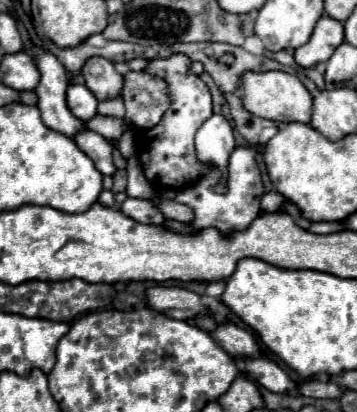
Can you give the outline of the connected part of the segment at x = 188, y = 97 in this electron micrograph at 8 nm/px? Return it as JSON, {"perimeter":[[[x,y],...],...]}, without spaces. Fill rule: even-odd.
{"perimeter":[[[174,53],[164,59],[150,59],[148,67],[144,69],[150,75],[156,75],[166,81],[170,107],[162,115],[162,119],[152,129],[138,129],[136,131],[136,145],[138,157],[144,169],[146,179],[158,187],[156,191],[164,191],[164,187],[174,187],[172,191],[180,191],[176,187],[190,187],[194,185],[212,165],[200,163],[194,149],[194,135],[200,125],[212,115],[212,97],[206,83],[190,71],[192,59],[184,53]]]}

